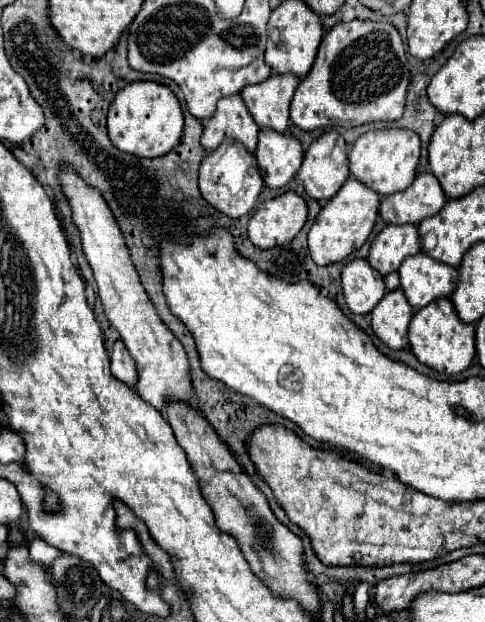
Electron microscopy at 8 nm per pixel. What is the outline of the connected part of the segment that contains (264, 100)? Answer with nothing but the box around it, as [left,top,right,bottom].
[241,74,299,132]

